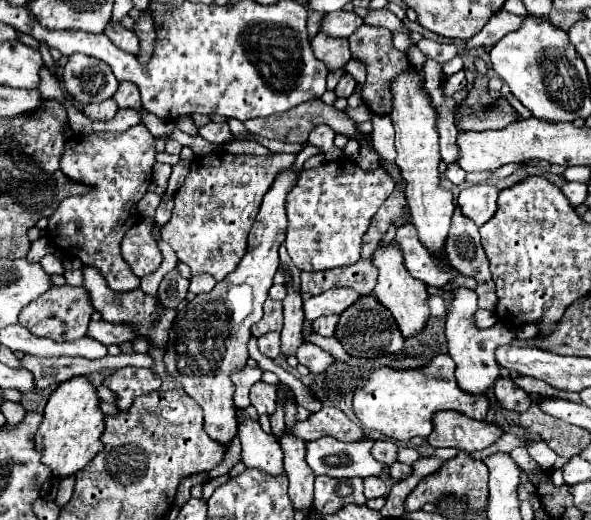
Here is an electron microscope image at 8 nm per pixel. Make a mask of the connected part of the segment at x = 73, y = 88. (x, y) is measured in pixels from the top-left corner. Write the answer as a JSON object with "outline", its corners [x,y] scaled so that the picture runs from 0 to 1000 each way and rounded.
{"outline":[[[132,102],[115,110],[105,156],[112,175],[142,202],[186,190],[200,171],[200,156],[176,117]]]}

